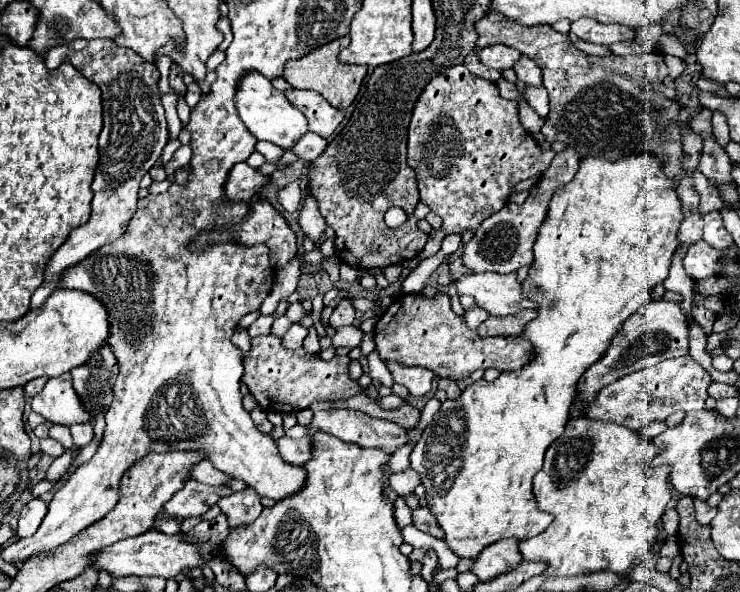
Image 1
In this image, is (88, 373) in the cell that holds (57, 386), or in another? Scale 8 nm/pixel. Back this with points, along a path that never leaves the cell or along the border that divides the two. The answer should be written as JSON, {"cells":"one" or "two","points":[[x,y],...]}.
{"cells":"two","points":[[71,372],[73,377],[74,391],[76,391],[76,393],[78,394],[78,397],[80,398],[82,405],[91,413],[91,419],[89,421]]}

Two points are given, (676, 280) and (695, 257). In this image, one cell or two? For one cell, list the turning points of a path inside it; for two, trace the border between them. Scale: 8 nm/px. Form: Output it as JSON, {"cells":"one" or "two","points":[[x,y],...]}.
{"cells":"two","points":[[690,247],[686,251],[683,264],[687,276],[691,280],[695,280],[695,282]]}

